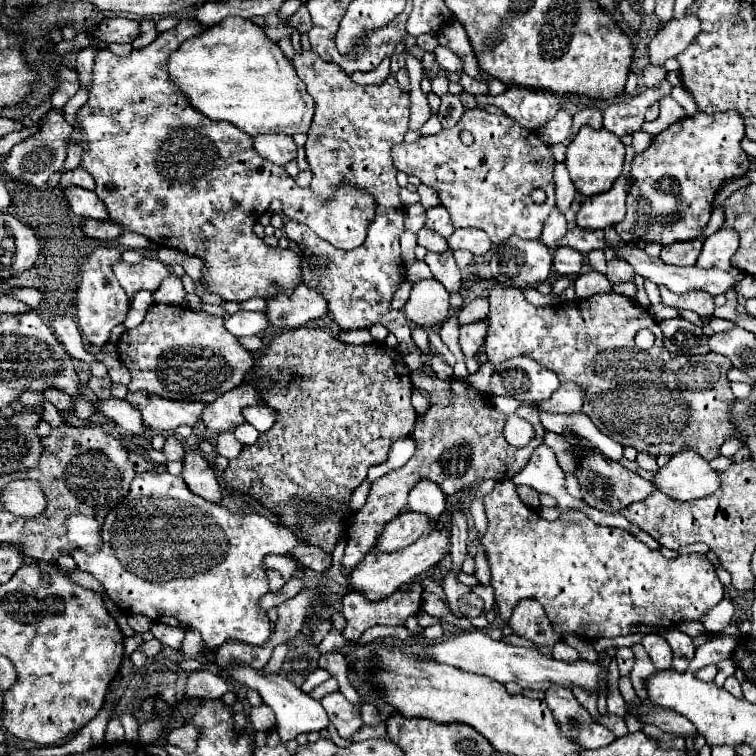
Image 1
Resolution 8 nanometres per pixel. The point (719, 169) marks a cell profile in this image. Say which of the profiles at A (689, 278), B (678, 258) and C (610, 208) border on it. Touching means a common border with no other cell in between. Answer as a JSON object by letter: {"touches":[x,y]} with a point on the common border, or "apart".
{"A":{"touches":[634,246]},"B":{"touches":[681,240]},"C":{"touches":[626,199]}}

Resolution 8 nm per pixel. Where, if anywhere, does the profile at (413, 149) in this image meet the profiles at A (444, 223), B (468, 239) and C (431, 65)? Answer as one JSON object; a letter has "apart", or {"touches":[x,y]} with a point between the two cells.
{"A":{"touches":[449,214]},"B":{"touches":[479,229]},"C":"apart"}

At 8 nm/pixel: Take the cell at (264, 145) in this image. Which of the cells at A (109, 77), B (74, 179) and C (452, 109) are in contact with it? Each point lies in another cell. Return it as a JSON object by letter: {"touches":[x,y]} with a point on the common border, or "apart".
{"A":{"touches":[264,157]},"B":"apart","C":"apart"}

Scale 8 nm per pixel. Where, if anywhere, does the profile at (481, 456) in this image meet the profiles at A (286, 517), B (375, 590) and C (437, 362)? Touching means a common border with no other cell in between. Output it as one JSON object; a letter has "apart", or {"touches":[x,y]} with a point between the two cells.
{"A":{"touches":[349,523]},"B":{"touches":[361,560]},"C":{"touches":[439,377]}}

